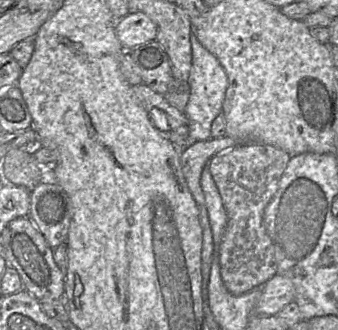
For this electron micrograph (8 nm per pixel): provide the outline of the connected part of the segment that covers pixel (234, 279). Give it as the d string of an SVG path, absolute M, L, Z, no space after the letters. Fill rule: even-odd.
M243 144L217 154L209 161L210 173L227 214L219 248L220 274L226 289L234 296L261 289L277 273L274 247L263 216L290 158L288 153L271 145Z

